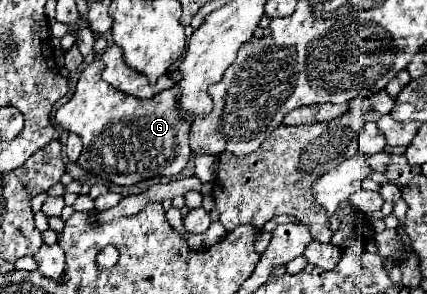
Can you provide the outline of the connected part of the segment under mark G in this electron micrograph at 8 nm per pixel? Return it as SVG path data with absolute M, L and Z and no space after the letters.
M101 59L85 65L85 69L79 73L73 97L55 113L57 125L69 133L77 133L83 141L83 151L77 161L79 167L115 185L133 185L141 179L151 179L157 175L179 175L191 155L191 123L183 123L179 111L175 109L179 87L175 85L165 89L151 99L137 99L105 83L101 79L103 67L105 65Z

